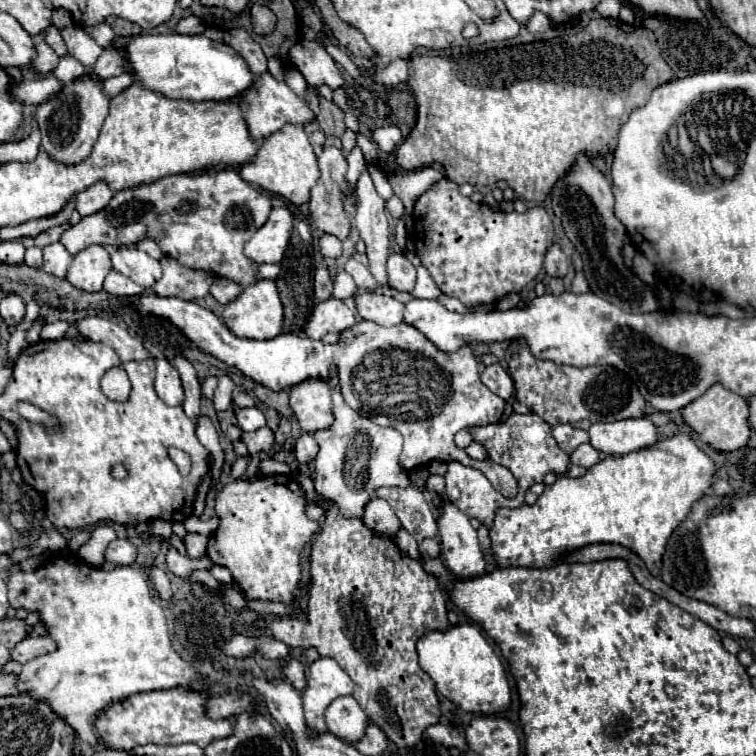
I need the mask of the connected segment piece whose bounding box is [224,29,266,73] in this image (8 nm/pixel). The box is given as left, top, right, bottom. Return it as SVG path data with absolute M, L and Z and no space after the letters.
M230 29L224 33L224 43L236 49L254 73L266 73L266 55L262 53L260 45L246 33L244 29Z

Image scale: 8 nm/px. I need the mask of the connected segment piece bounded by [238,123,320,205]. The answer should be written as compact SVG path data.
M284 125L284 129L272 133L264 145L260 147L256 161L242 165L240 177L248 183L256 183L266 191L272 191L284 199L288 199L294 205L302 205L310 201L310 189L320 179L320 167L318 159L312 151L312 145L304 133L302 125Z

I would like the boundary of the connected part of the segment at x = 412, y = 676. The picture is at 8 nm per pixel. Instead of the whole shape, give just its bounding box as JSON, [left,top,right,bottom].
[272,505,448,749]

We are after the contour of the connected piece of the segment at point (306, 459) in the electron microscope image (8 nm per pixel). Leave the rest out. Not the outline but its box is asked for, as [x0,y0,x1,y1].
[294,433,318,463]

